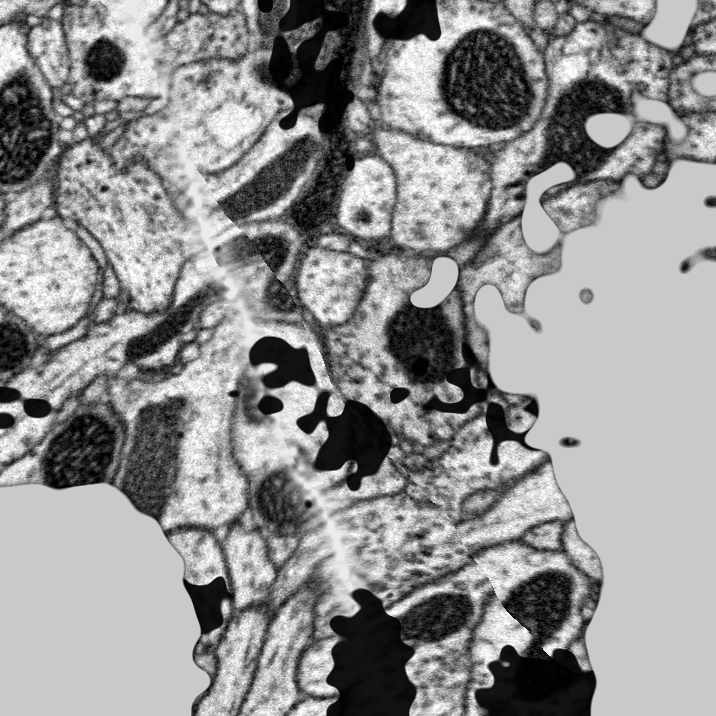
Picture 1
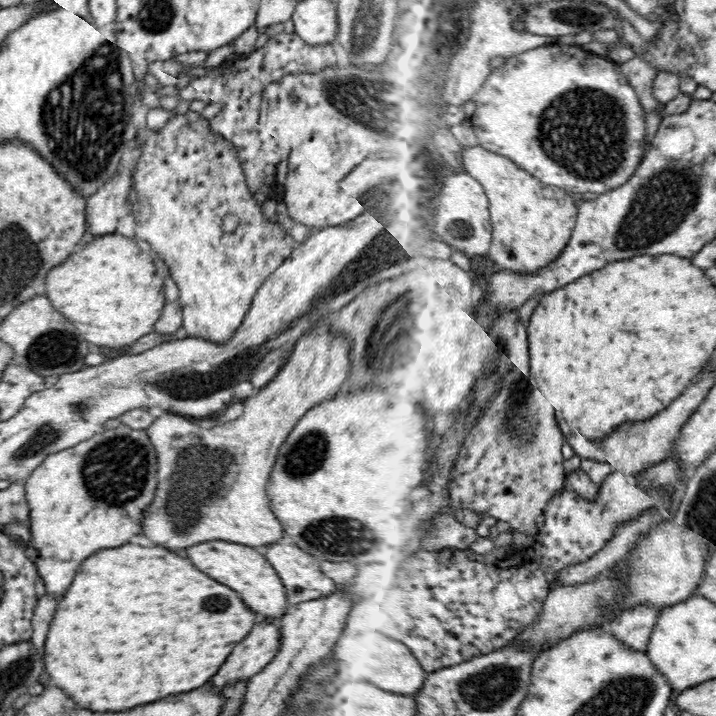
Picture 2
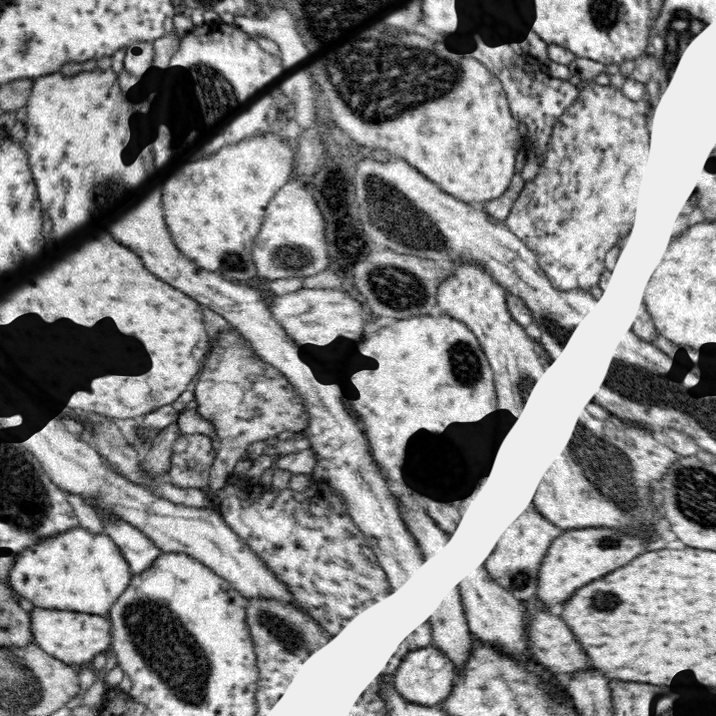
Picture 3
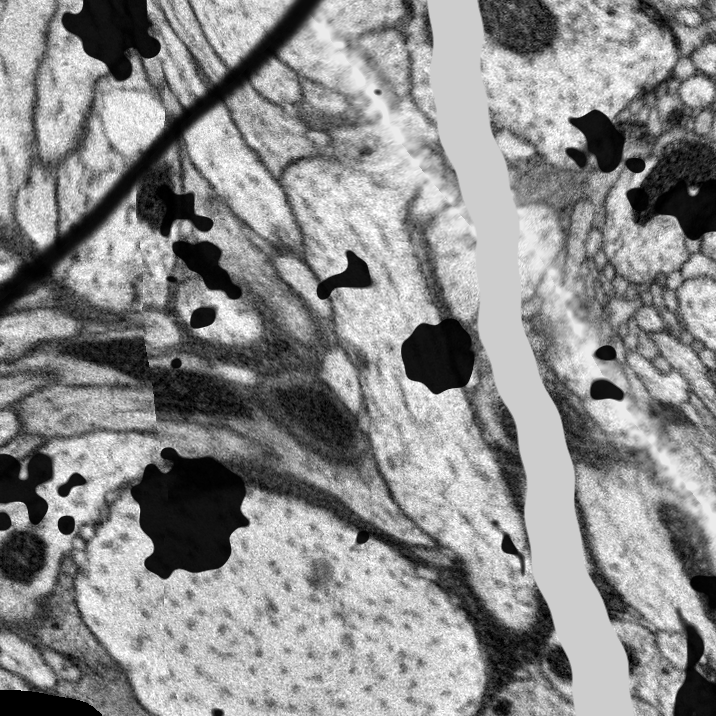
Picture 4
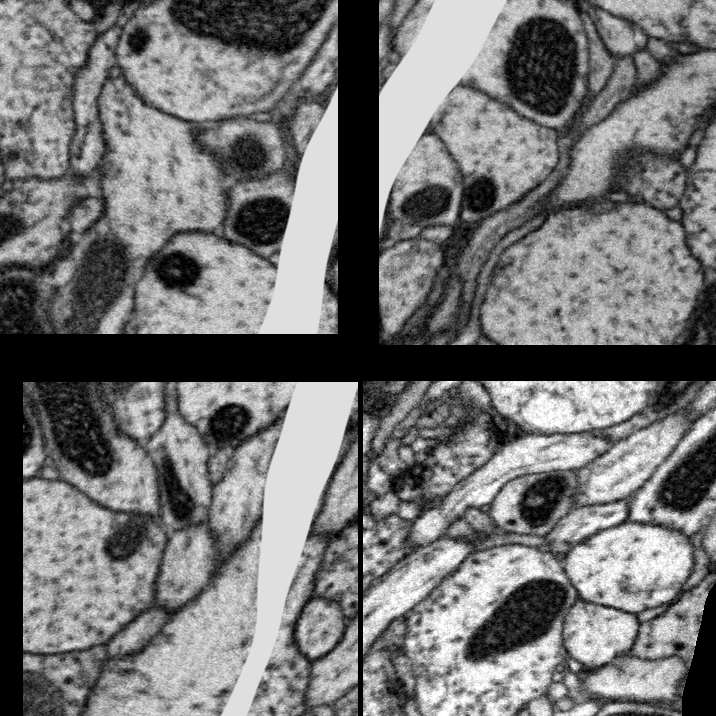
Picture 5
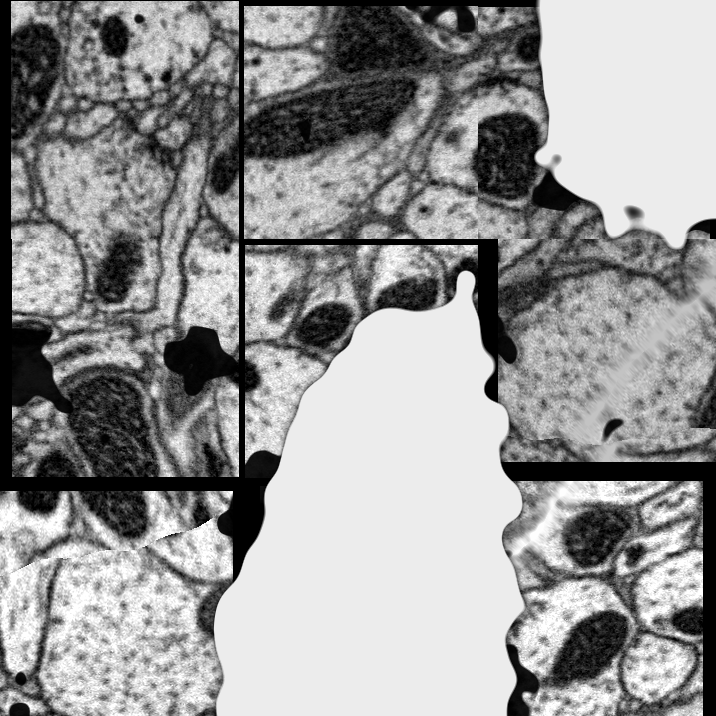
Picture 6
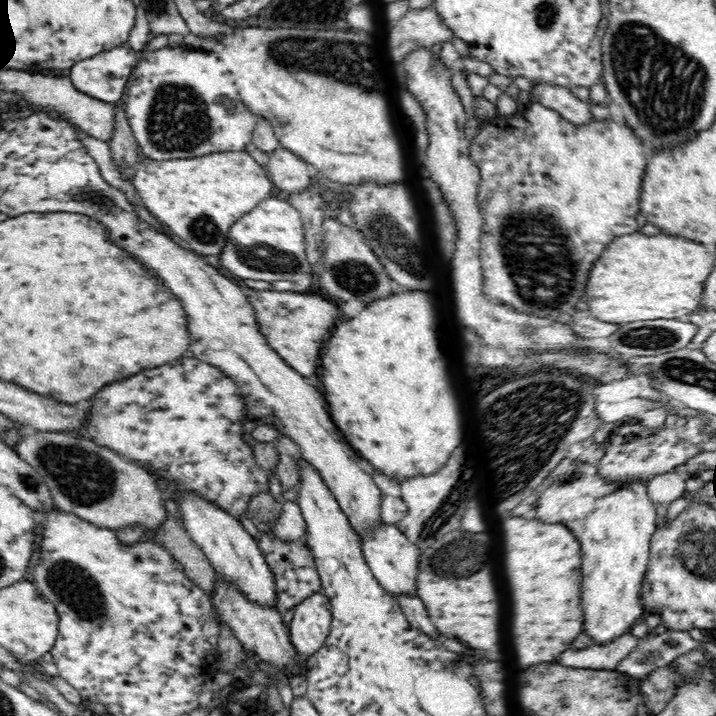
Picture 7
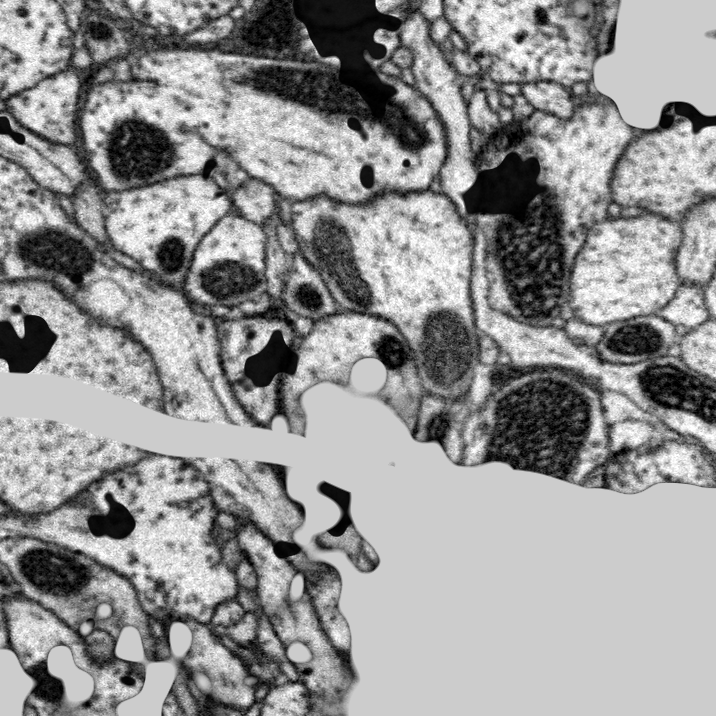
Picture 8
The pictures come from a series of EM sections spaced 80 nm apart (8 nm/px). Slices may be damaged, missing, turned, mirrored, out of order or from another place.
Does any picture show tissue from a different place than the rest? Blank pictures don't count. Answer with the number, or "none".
4

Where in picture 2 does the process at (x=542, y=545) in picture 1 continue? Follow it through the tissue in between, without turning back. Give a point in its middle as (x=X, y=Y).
(x=633, y=630)

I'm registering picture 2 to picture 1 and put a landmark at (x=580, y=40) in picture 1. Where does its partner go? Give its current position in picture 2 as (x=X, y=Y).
(x=691, y=112)

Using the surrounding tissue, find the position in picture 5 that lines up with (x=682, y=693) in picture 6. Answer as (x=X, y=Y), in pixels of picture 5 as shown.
(x=620, y=666)

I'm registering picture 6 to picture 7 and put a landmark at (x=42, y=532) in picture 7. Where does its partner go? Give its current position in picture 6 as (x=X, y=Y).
(x=632, y=588)

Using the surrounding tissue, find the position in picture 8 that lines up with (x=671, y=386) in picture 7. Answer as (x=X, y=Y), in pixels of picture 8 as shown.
(x=664, y=405)

